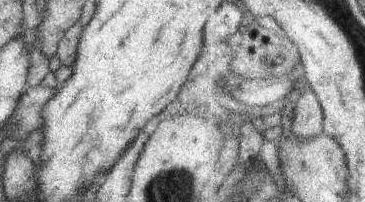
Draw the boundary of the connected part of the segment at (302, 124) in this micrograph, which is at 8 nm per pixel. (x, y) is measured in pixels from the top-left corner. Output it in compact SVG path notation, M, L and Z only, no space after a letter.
M309 86L302 87L302 96L296 104L294 112L294 122L292 127L292 133L300 138L316 138L317 136L325 134L325 110L322 103L319 101L319 96Z

